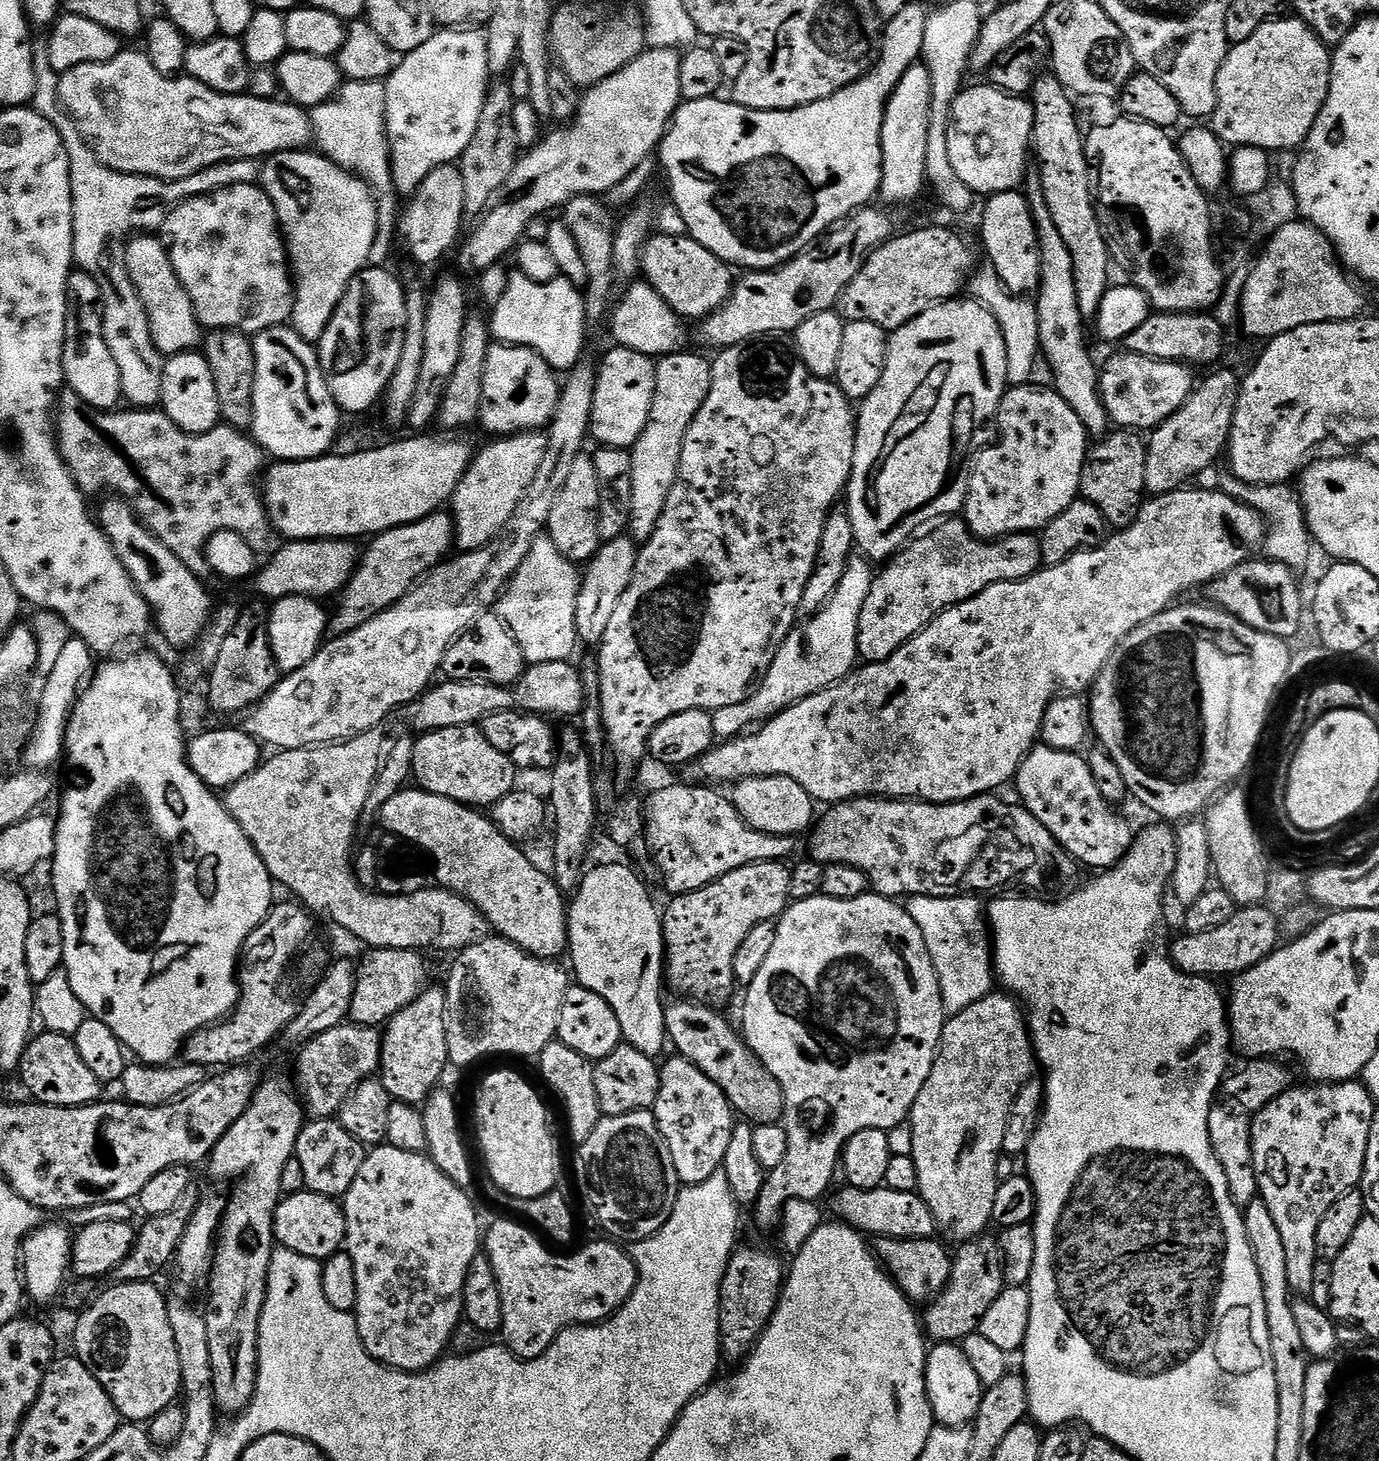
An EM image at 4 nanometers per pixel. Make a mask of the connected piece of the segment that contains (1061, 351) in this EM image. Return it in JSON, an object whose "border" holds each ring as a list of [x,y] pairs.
{"border":[[[1032,174],[1026,180],[1028,206],[1035,220],[1039,242],[1039,286],[1034,303],[1038,314],[1039,351],[1046,358],[1052,372],[1053,391],[1066,402],[1074,414],[1081,419],[1089,437],[1103,437],[1110,428],[1108,411],[1101,401],[1099,390],[1099,367],[1095,365],[1084,340],[1084,324],[1086,318],[1081,314],[1078,298],[1075,293],[1073,262],[1070,250],[1062,239],[1054,220],[1046,206],[1046,198],[1042,190],[1039,175]]]}

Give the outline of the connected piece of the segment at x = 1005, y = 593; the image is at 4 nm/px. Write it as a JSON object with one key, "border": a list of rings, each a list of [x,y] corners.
{"border":[[[1185,486],[1161,496],[1153,495],[1147,502],[1141,504],[1138,518],[1134,518],[1130,526],[1113,531],[1097,548],[1075,552],[1070,558],[1066,558],[1066,562],[1058,562],[1058,566],[1041,567],[1040,571],[1025,580],[998,582],[982,590],[974,598],[948,608],[935,616],[917,636],[910,638],[897,652],[890,654],[890,658],[857,667],[837,684],[807,696],[805,700],[790,705],[771,720],[764,721],[751,734],[741,735],[713,747],[712,751],[691,765],[690,771],[697,776],[695,777],[697,781],[707,782],[712,786],[724,786],[720,784],[728,783],[731,785],[748,776],[785,776],[798,782],[798,786],[802,786],[802,790],[806,790],[806,794],[810,794],[817,805],[824,804],[823,806],[856,800],[859,796],[924,800],[927,804],[956,804],[959,800],[995,793],[997,791],[995,788],[1000,788],[1003,784],[1011,785],[1026,754],[1031,748],[1036,747],[1039,741],[1042,718],[1052,700],[1065,694],[1087,693],[1095,684],[1098,674],[1102,674],[1110,654],[1114,654],[1117,646],[1135,628],[1162,614],[1167,608],[1173,607],[1181,599],[1179,596],[1183,592],[1188,592],[1199,584],[1206,586],[1222,574],[1226,574],[1226,570],[1234,570],[1234,566],[1253,559],[1255,552],[1252,551],[1255,548],[1257,551],[1263,545],[1266,535],[1264,517],[1249,504],[1235,500],[1223,490],[1207,492],[1204,488],[1192,487],[1196,486]]]}

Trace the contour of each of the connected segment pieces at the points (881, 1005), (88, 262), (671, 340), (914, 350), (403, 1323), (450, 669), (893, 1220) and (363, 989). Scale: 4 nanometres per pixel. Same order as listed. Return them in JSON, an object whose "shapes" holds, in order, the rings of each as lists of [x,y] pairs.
{"shapes":[[[[875,894],[849,900],[819,895],[789,903],[784,909],[784,915],[779,917],[774,934],[774,946],[766,957],[762,970],[758,970],[754,982],[746,985],[745,992],[748,993],[744,996],[742,1035],[749,1050],[764,1063],[764,1069],[781,1086],[784,1095],[782,1127],[788,1139],[788,1149],[786,1158],[782,1158],[782,1166],[773,1168],[767,1173],[760,1197],[754,1205],[756,1220],[764,1228],[775,1229],[781,1223],[784,1207],[791,1199],[819,1201],[819,1196],[831,1186],[832,1179],[838,1176],[837,1168],[848,1140],[854,1138],[858,1130],[877,1128],[888,1132],[889,1129],[905,1123],[911,1117],[912,1107],[919,1092],[922,1091],[922,1086],[926,1086],[926,1078],[930,1078],[930,1070],[936,1061],[937,1052],[940,1051],[940,1039],[946,1019],[942,990],[939,989],[938,974],[935,973],[934,962],[931,961],[921,930],[911,918],[907,907],[900,905],[899,908],[896,904],[899,903],[895,899]]],[[[40,42],[35,45],[32,54],[34,66],[34,78],[36,89],[32,95],[31,107],[46,118],[58,130],[62,138],[62,146],[66,146],[66,158],[70,158],[70,194],[72,195],[72,221],[74,222],[74,250],[72,259],[75,267],[82,272],[99,278],[100,294],[102,297],[102,311],[104,313],[104,337],[106,346],[110,346],[110,354],[114,354],[114,362],[118,362],[118,374],[122,378],[123,399],[129,400],[131,407],[136,410],[152,410],[159,405],[162,394],[162,370],[166,357],[154,346],[154,338],[150,334],[150,326],[146,318],[144,303],[138,298],[134,286],[130,282],[130,274],[126,270],[124,261],[124,245],[128,243],[133,234],[156,234],[163,229],[166,218],[182,202],[190,198],[198,198],[202,194],[210,194],[214,190],[222,190],[226,186],[235,184],[255,184],[260,179],[261,165],[255,160],[228,160],[224,164],[215,164],[209,168],[203,168],[198,174],[190,174],[190,178],[178,178],[177,180],[163,180],[153,176],[131,176],[125,172],[114,170],[106,166],[90,150],[90,146],[82,138],[78,126],[72,121],[72,117],[64,110],[60,103],[58,86],[59,75],[50,66],[50,54],[47,43]]],[[[632,282],[625,288],[628,289],[625,290],[624,297],[615,301],[610,312],[611,343],[653,358],[681,351],[685,347],[684,339],[687,338],[688,332],[684,329],[685,321],[679,314],[647,282]]],[[[975,299],[935,304],[889,335],[882,378],[858,408],[854,462],[846,489],[846,511],[859,555],[872,562],[887,562],[923,524],[963,513],[968,493],[968,447],[976,431],[995,417],[1009,387],[1006,342],[998,318]]],[[[385,1142],[373,1147],[365,1155],[362,1170],[358,1170],[358,1175],[354,1177],[350,1190],[342,1198],[342,1207],[346,1218],[344,1248],[354,1262],[354,1279],[358,1281],[358,1302],[354,1313],[358,1334],[362,1338],[362,1346],[366,1346],[366,1350],[378,1363],[384,1364],[388,1368],[397,1368],[400,1372],[424,1372],[428,1368],[433,1368],[437,1360],[449,1351],[448,1343],[451,1342],[456,1327],[462,1324],[464,1315],[462,1290],[466,1282],[466,1270],[470,1270],[470,1262],[474,1262],[474,1258],[481,1255],[482,1252],[482,1224],[480,1228],[480,1220],[476,1217],[476,1208],[467,1195],[469,1193],[452,1182],[435,1165],[429,1155],[424,1152],[398,1150],[394,1145]]],[[[489,610],[478,617],[472,627],[460,633],[456,641],[446,650],[442,672],[450,680],[469,680],[511,686],[520,679],[526,661],[512,631],[505,626],[495,611]]],[[[847,1186],[832,1200],[832,1208],[843,1223],[849,1224],[865,1237],[894,1238],[895,1240],[931,1240],[937,1235],[938,1225],[930,1206],[919,1191],[890,1190],[887,1186],[874,1190],[858,1190]]],[[[374,948],[365,953],[364,961],[359,961],[356,970],[350,1020],[353,1024],[380,1028],[426,991],[428,964],[419,951],[410,948]]]]}

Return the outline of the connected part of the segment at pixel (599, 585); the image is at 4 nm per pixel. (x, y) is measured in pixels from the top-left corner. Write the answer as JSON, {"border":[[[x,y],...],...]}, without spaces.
{"border":[[[625,534],[613,540],[603,541],[595,556],[587,561],[582,572],[576,607],[576,639],[581,645],[598,646],[602,638],[606,638],[606,629],[610,626],[610,617],[618,606],[618,598],[626,594],[626,586],[630,586],[632,581],[637,551],[636,541],[631,535]]]}

